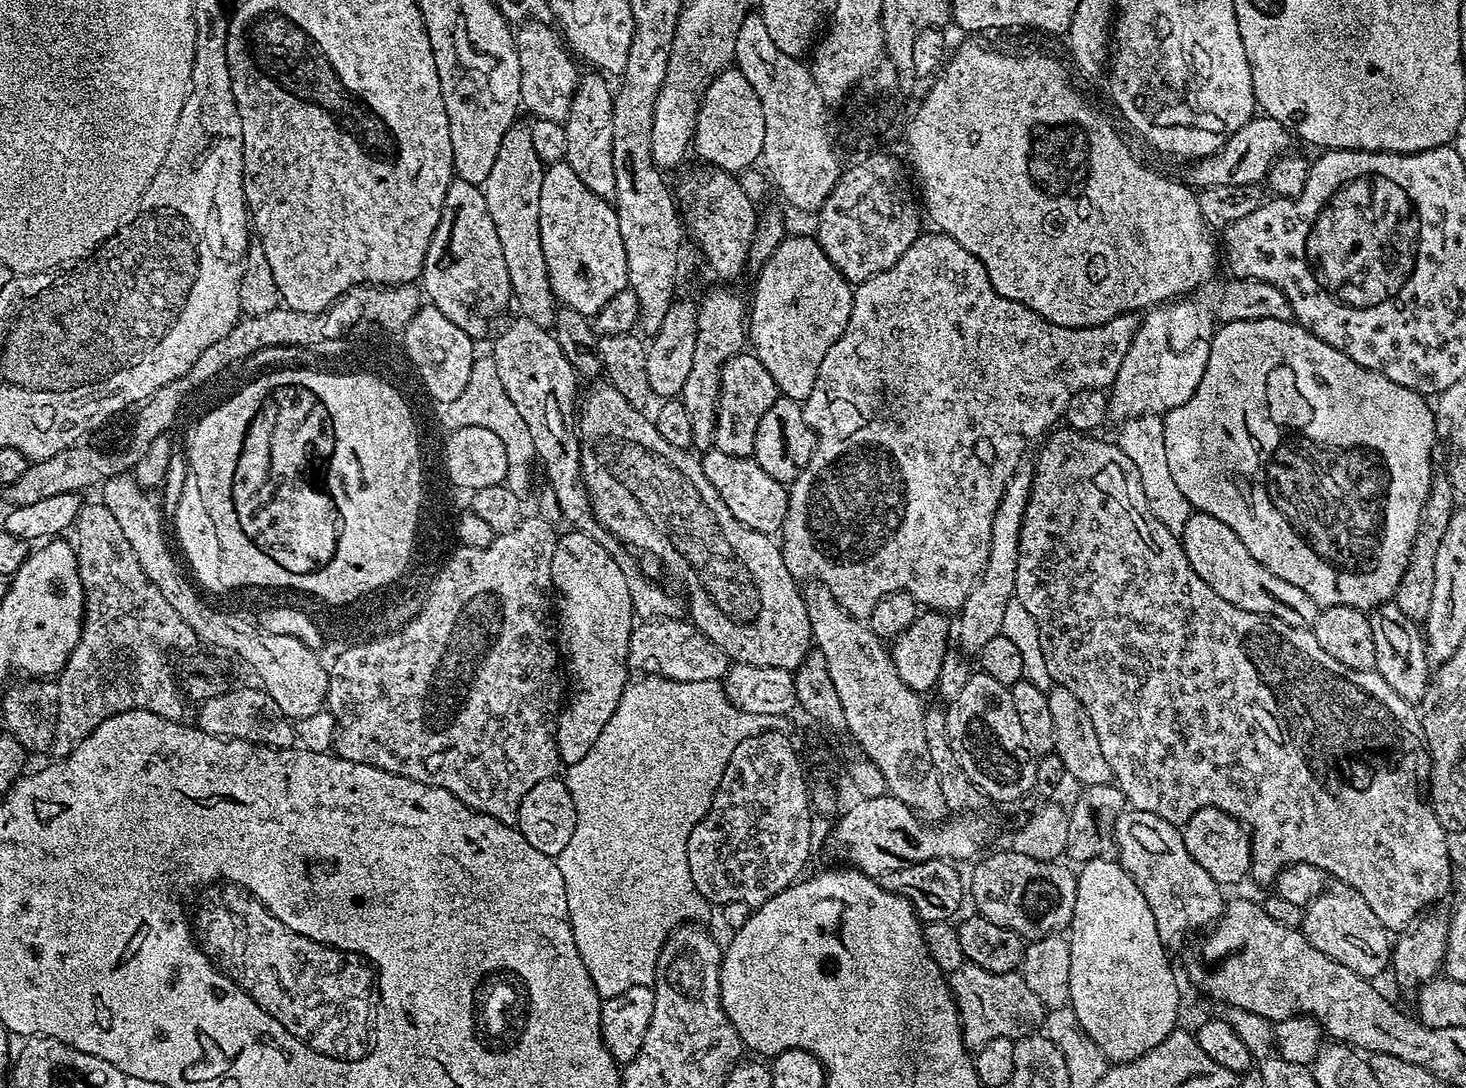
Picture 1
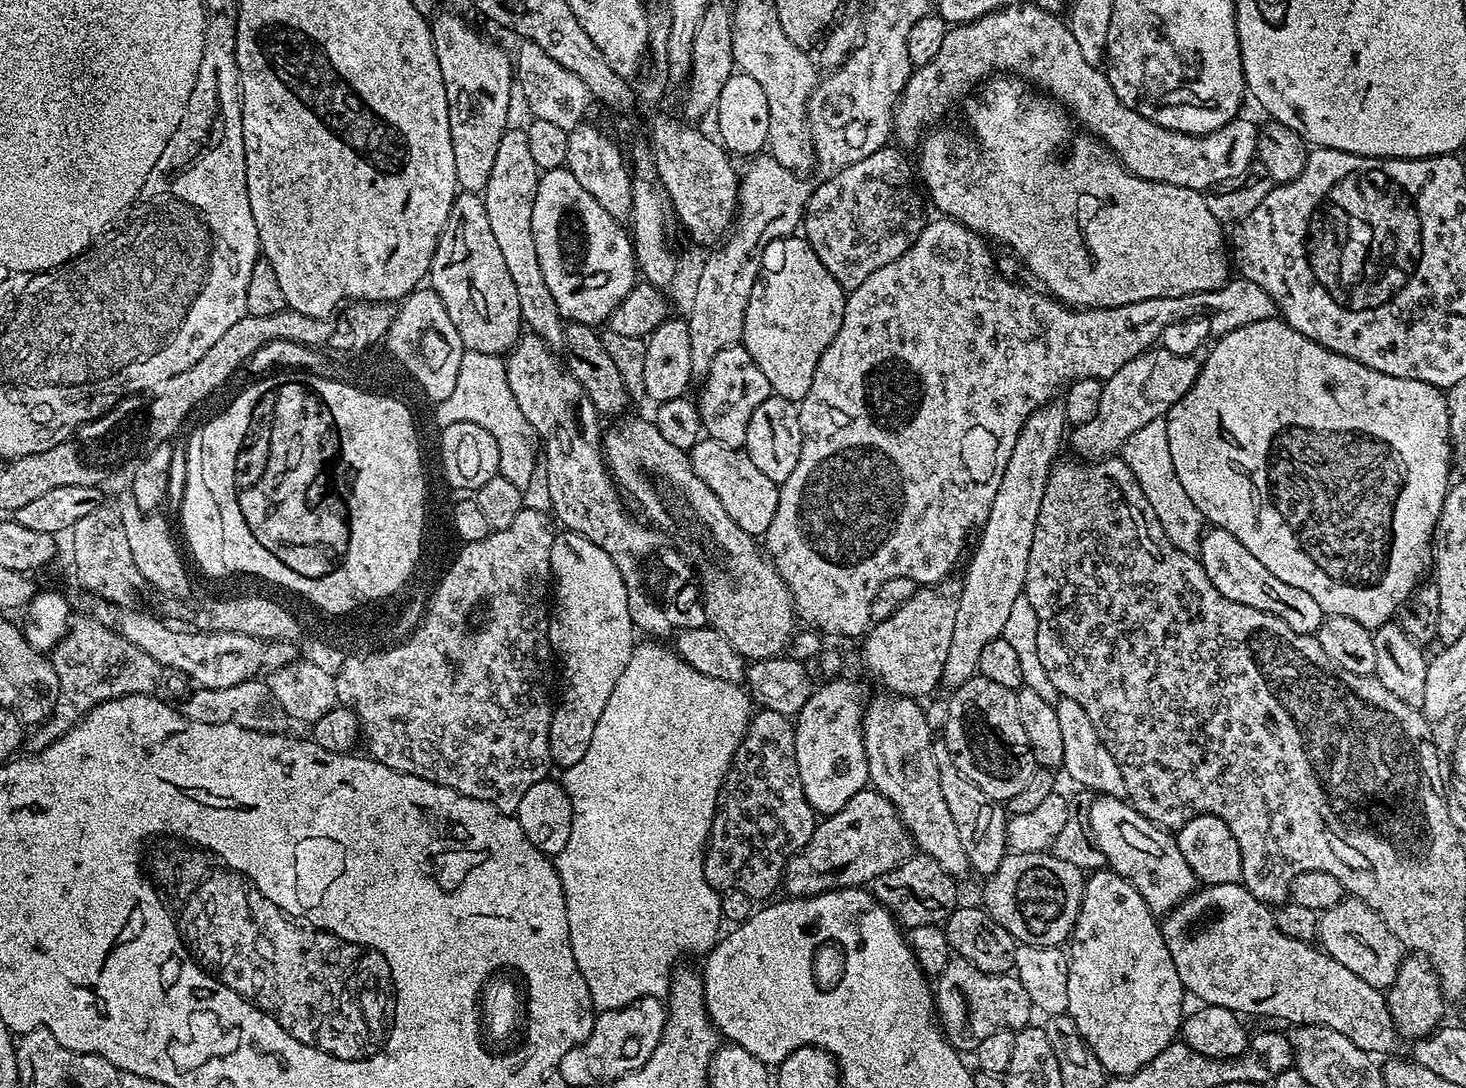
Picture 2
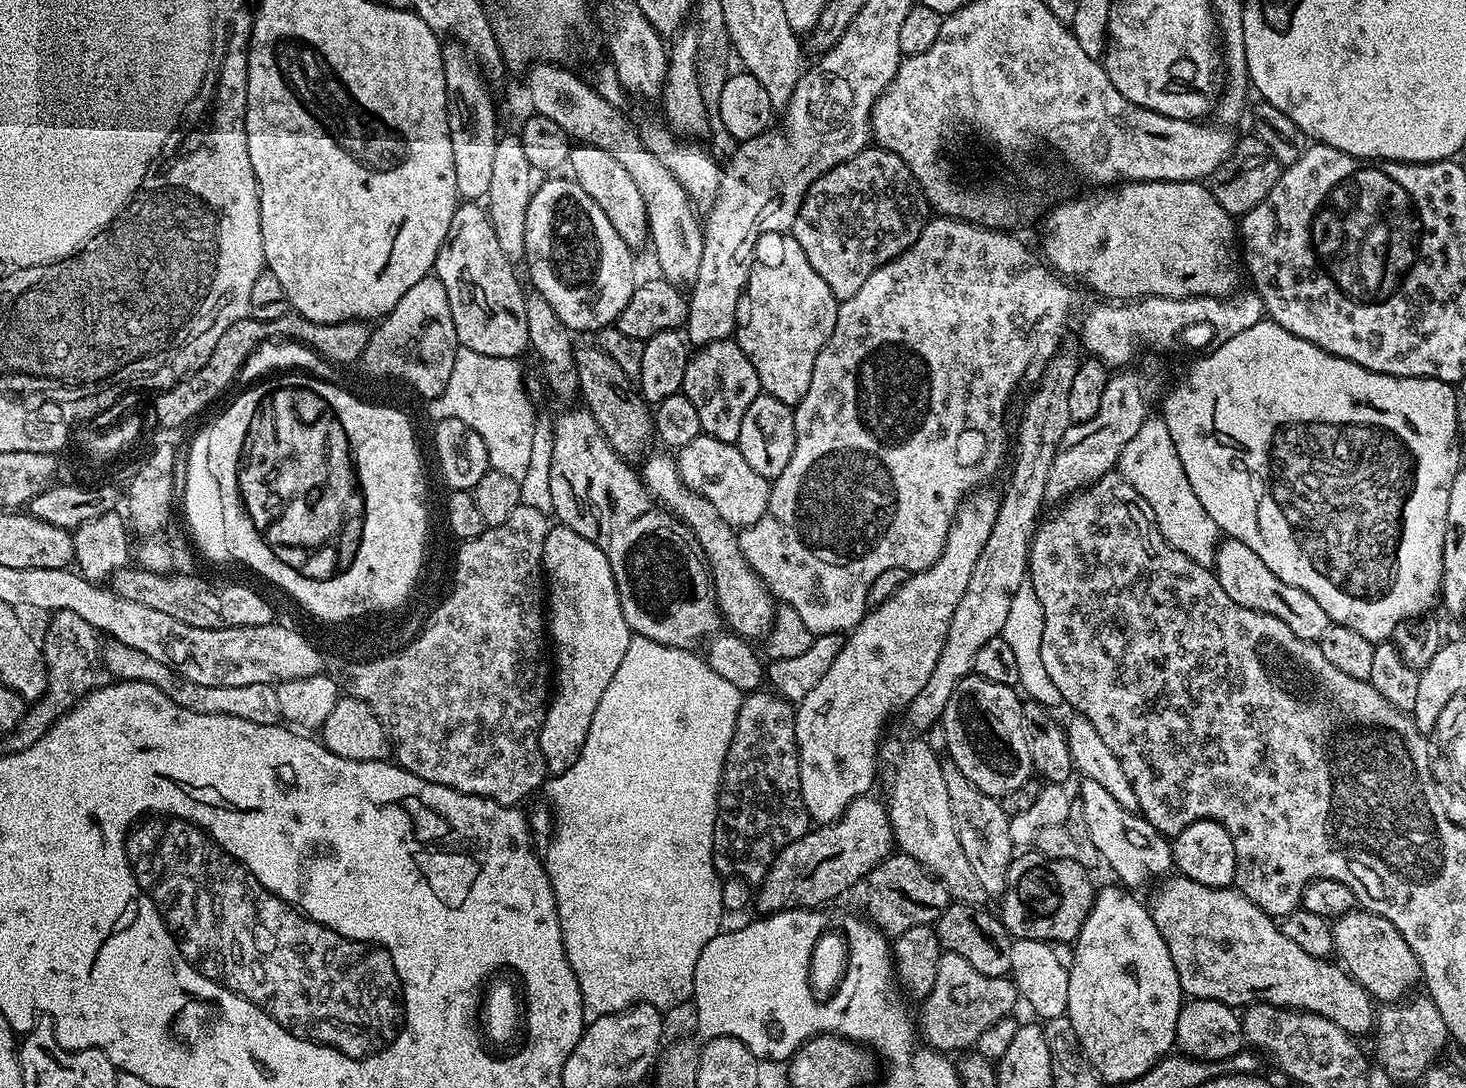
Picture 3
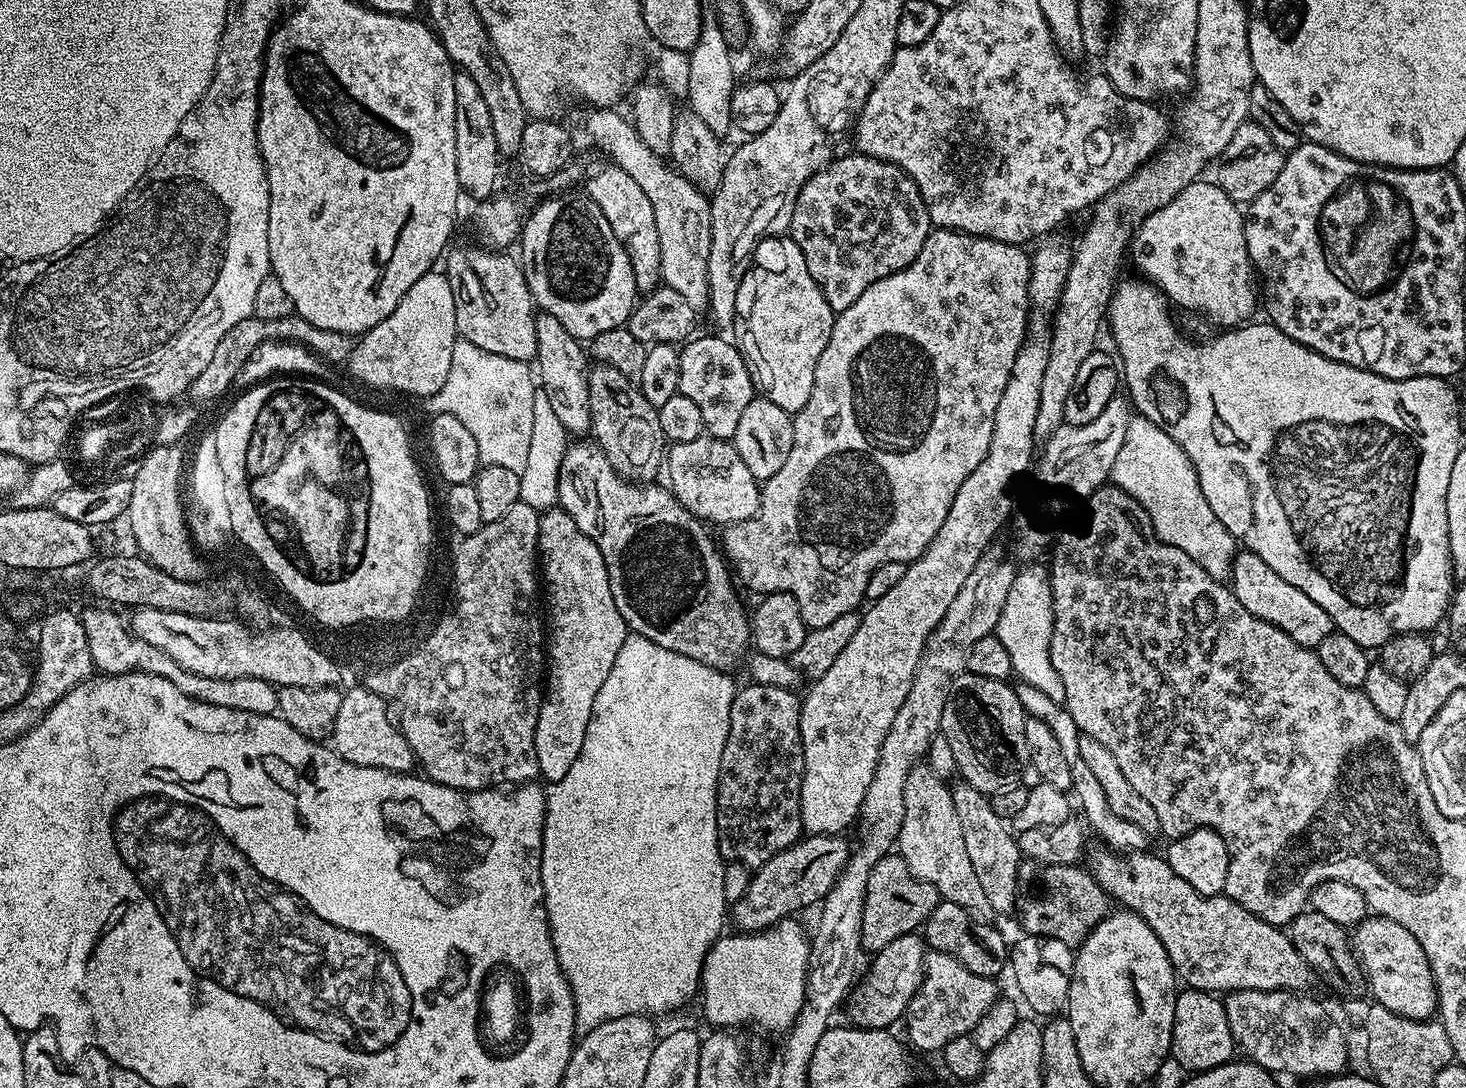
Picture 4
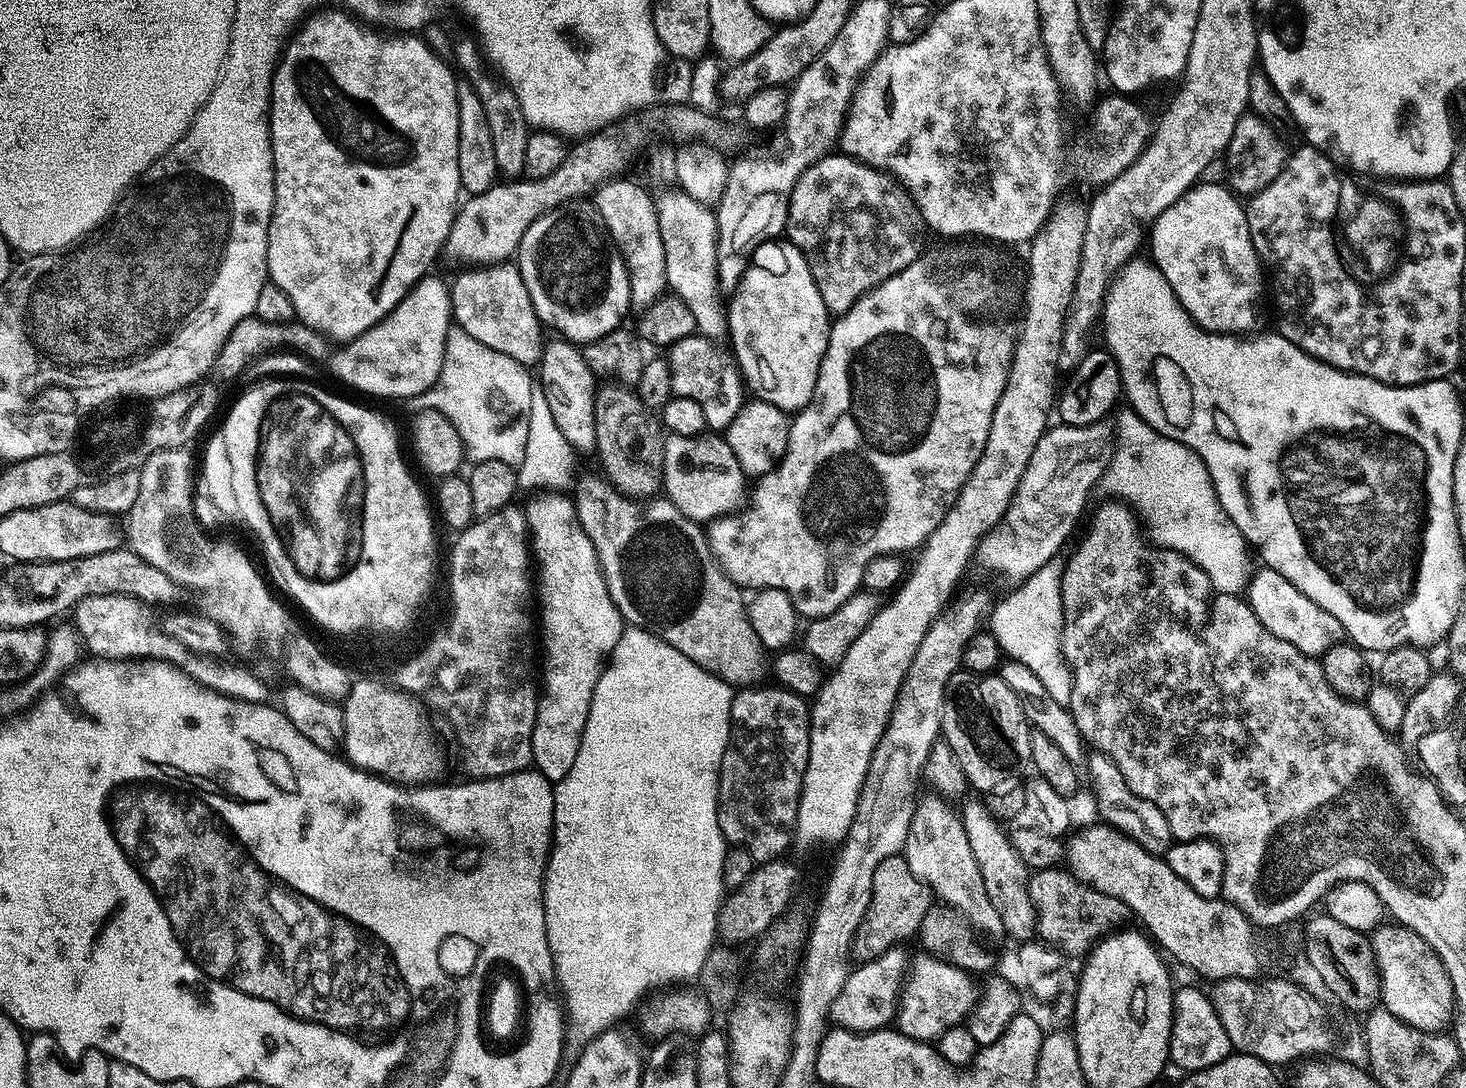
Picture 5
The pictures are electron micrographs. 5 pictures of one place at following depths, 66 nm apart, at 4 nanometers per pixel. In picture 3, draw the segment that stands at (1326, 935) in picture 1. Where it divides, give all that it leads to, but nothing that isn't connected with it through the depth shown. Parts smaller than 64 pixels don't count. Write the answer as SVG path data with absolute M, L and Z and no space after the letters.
M1353 910L1335 917L1332 927L1332 947L1339 963L1349 976L1356 979L1376 1002L1396 1002L1407 997L1421 979L1420 963L1406 944L1406 938L1384 916L1367 910Z

